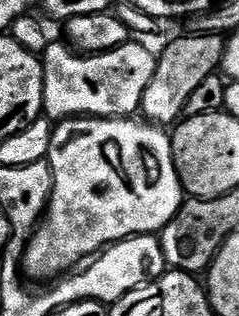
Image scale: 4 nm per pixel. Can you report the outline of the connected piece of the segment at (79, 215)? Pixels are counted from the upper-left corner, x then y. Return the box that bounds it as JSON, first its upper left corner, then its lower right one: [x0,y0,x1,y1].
[21,116,185,282]

